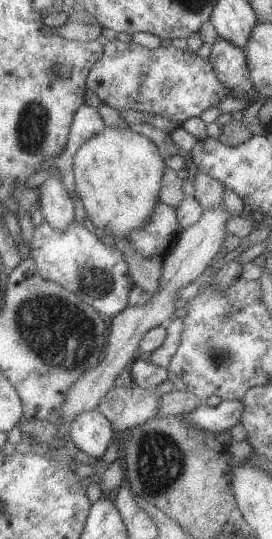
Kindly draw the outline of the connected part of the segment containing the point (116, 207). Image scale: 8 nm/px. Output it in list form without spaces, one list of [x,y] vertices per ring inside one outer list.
[[[105,127],[101,134],[95,134],[89,138],[73,157],[72,168],[76,180],[76,190],[87,218],[97,228],[103,230],[114,238],[129,238],[129,232],[139,230],[153,214],[157,202],[159,202],[159,190],[161,190],[162,178],[166,169],[165,161],[155,142],[141,136],[135,128]]]

